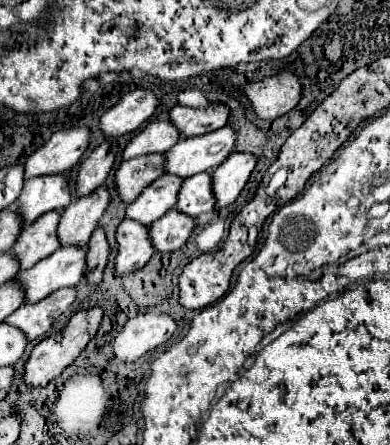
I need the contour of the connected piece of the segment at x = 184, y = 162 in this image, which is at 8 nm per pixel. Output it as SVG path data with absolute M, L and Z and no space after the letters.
M228 125L212 133L206 133L202 137L184 137L166 153L166 171L184 179L202 171L214 171L232 153L234 143L236 143L236 131L230 129Z

